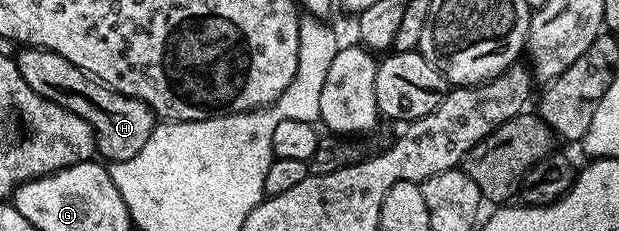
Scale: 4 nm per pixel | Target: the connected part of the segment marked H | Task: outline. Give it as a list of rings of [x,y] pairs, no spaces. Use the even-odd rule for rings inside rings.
[[[22,47],[17,50],[16,64],[24,83],[44,99],[80,115],[94,132],[94,147],[99,158],[107,162],[132,159],[148,143],[156,124],[156,115],[140,99],[132,99],[91,77],[83,69],[76,68],[68,59],[47,49]]]

